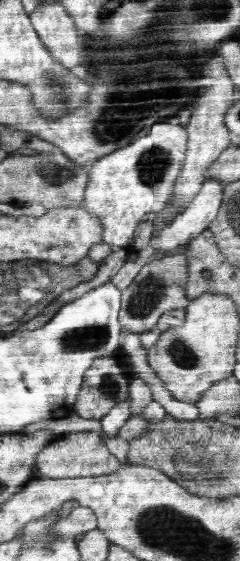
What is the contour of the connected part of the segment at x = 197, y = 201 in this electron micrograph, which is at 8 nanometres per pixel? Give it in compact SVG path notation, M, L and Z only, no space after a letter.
M206 180L200 188L200 192L196 195L196 198L189 204L189 207L168 225L166 225L161 231L159 231L151 239L152 247L157 251L168 251L168 249L174 249L180 247L182 249L190 240L198 237L200 233L203 233L209 226L216 220L218 211L222 207L223 203L224 187L218 183L218 180Z

